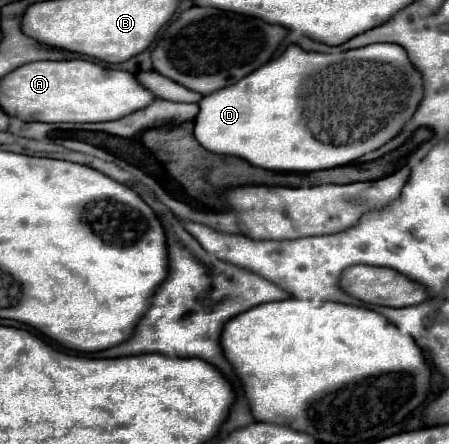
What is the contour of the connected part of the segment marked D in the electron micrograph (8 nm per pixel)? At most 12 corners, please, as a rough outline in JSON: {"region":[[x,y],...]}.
{"region":[[390,43],[290,45],[204,95],[196,141],[270,171],[398,135],[422,77]]}

